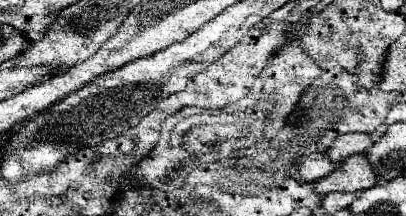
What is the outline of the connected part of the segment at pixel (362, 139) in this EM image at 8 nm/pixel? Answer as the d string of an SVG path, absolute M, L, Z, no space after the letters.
M344 133L344 135L336 137L336 147L330 147L326 155L332 163L342 163L350 155L368 151L372 143L374 143L374 139L366 133Z

